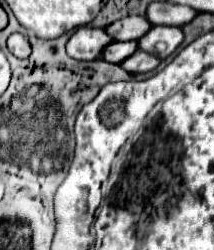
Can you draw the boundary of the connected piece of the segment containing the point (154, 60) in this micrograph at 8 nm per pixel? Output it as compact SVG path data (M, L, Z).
M139 50L139 54L133 54L131 58L127 58L127 62L121 62L121 66L127 72L133 72L133 74L137 74L137 72L151 72L159 64L161 64L161 58L159 56L149 54L149 52L143 52L143 50Z

